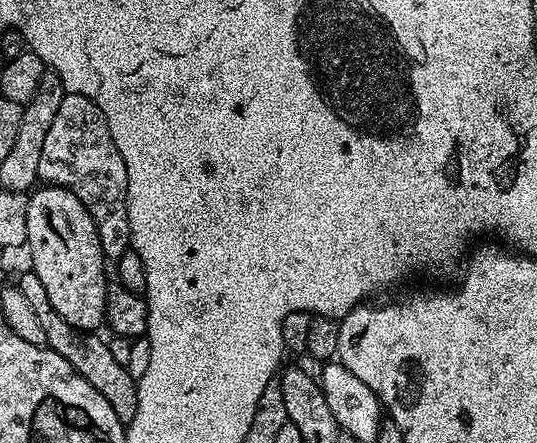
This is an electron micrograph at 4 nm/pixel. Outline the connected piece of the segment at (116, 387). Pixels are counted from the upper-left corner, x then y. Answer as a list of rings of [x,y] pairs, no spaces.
[[[25,270],[19,280],[19,287],[23,290],[23,295],[27,297],[27,302],[31,302],[40,324],[43,325],[45,344],[53,351],[58,352],[64,360],[68,360],[73,371],[78,372],[83,378],[87,378],[87,382],[91,382],[91,386],[95,386],[95,390],[99,390],[99,394],[103,394],[103,398],[107,398],[111,410],[115,410],[115,418],[119,418],[121,424],[128,426],[135,418],[139,406],[137,381],[133,379],[133,375],[125,369],[125,366],[115,362],[104,339],[100,340],[97,334],[83,332],[80,328],[72,328],[57,313],[55,306],[51,306],[51,302],[47,298],[47,290],[43,290],[43,282],[39,282],[39,278],[32,270]]]

